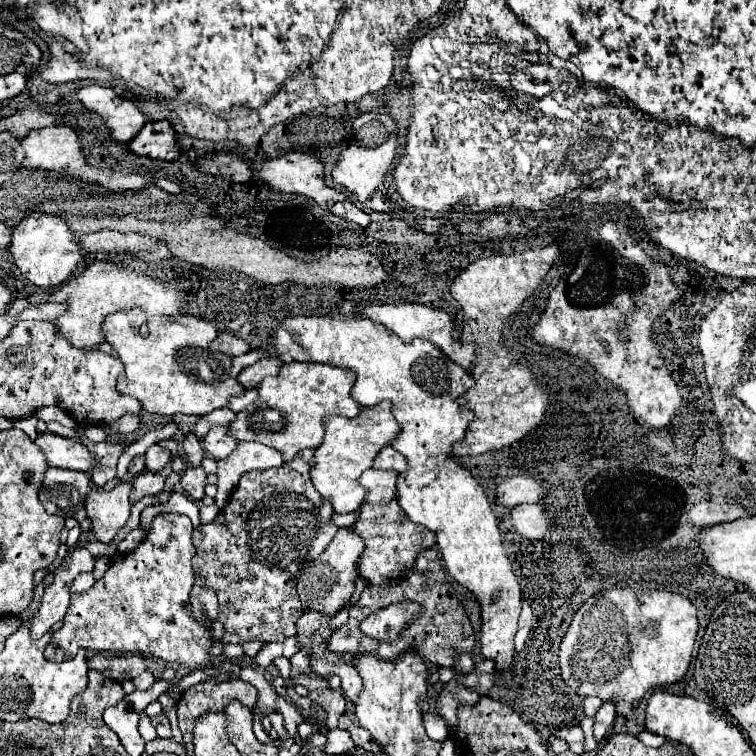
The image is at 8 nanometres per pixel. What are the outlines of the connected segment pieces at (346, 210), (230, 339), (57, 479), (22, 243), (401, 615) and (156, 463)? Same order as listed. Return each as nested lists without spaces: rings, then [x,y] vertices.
[[[289,152],[289,154],[283,154],[275,160],[267,160],[259,172],[259,178],[275,188],[275,190],[281,190],[281,192],[293,192],[293,194],[303,194],[303,196],[309,196],[313,198],[323,210],[331,212],[331,214],[337,214],[345,220],[351,220],[363,228],[369,226],[369,214],[359,210],[355,204],[351,204],[343,192],[335,190],[335,188],[329,188],[327,182],[325,182],[325,162],[319,160],[317,156],[313,154],[303,154],[303,152]]]
[[[223,332],[219,338],[215,338],[211,342],[211,350],[219,350],[219,352],[225,352],[229,356],[241,356],[245,352],[249,352],[249,344],[243,342],[241,338],[229,334],[229,332]]]
[[[49,468],[43,488],[41,502],[49,514],[57,514],[63,518],[75,518],[77,522],[87,518],[85,500],[91,494],[91,474]]]
[[[31,212],[15,226],[9,252],[13,254],[21,274],[25,274],[31,284],[43,286],[43,288],[59,286],[65,280],[69,280],[77,264],[85,256],[69,224],[63,218],[55,214],[45,214],[45,212]]]
[[[401,602],[391,604],[383,610],[377,610],[369,614],[361,622],[361,632],[377,642],[395,642],[399,640],[403,628],[407,628],[409,622],[419,618],[423,614],[423,606],[417,602]]]
[[[153,444],[145,452],[145,466],[149,472],[163,470],[169,464],[169,460],[171,460],[171,452],[167,448],[163,448],[161,444]]]

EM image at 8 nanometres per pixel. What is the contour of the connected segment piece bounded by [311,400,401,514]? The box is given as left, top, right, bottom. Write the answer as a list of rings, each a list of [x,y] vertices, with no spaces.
[[[381,402],[371,408],[363,408],[355,418],[331,416],[325,420],[325,440],[315,450],[315,466],[311,468],[311,480],[319,494],[331,502],[337,514],[357,512],[367,496],[367,490],[359,484],[359,476],[373,468],[373,462],[381,448],[389,446],[399,436],[399,424],[393,418],[391,402]]]

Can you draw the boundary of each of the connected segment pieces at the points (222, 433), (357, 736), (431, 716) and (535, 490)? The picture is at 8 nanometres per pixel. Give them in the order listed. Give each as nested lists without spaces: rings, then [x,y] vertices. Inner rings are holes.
[[[211,426],[211,430],[209,430],[207,436],[203,438],[203,448],[205,448],[205,450],[211,454],[211,458],[215,458],[215,460],[227,458],[237,444],[239,444],[239,440],[229,434],[227,426]]]
[[[347,720],[347,722],[349,722],[349,724],[345,724],[345,726],[351,730],[351,738],[355,740],[355,744],[357,744],[359,748],[365,748],[365,750],[369,750],[369,752],[379,752],[379,750],[381,750],[377,744],[369,744],[369,732],[367,732],[367,730],[359,728],[359,726],[353,724],[351,720]]]
[[[425,712],[423,714],[423,722],[425,722],[425,730],[433,740],[445,740],[449,736],[449,728],[447,722],[437,714],[437,712]]]
[[[519,474],[503,480],[495,490],[495,500],[503,506],[519,506],[525,502],[539,502],[543,498],[545,490],[543,484],[531,476]]]

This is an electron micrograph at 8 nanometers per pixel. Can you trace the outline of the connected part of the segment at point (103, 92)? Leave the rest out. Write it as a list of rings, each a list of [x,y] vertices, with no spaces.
[[[85,86],[79,90],[79,100],[93,112],[97,112],[104,124],[111,128],[117,142],[131,142],[141,128],[149,122],[145,112],[131,100],[121,98],[113,88]]]

